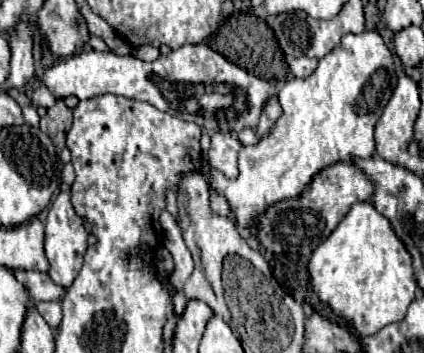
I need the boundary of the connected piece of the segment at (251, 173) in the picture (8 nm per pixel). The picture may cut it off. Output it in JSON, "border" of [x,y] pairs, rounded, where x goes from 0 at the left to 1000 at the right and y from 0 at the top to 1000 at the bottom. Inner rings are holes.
{"border":[[[858,88],[849,99],[811,99],[802,127],[778,144],[769,161],[755,167],[745,201],[726,224],[679,224],[656,252],[656,286],[670,309],[665,331],[651,343],[642,377],[623,394],[613,394],[599,416],[571,416],[561,439],[561,473],[566,496],[561,507],[538,507],[519,496],[519,484],[495,484],[495,530],[533,552],[547,586],[542,620],[552,620],[561,637],[599,637],[608,609],[627,598],[642,575],[656,575],[660,564],[689,564],[698,552],[717,547],[717,530],[726,530],[736,496],[745,484],[797,462],[821,456],[830,445],[877,445],[882,416],[882,354],[896,337],[915,280],[925,275],[925,258],[934,246],[934,184],[920,133],[906,122],[896,93],[887,88]]]}

